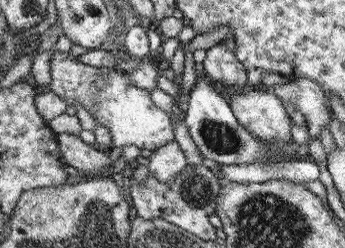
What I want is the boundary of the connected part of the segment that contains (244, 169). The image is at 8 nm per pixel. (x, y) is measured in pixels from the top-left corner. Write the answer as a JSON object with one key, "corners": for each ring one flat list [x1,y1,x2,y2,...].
{"corners":[[301,160,283,162,275,166,265,164,221,164,221,176,225,182,237,184,263,184,269,180,283,180,289,184,305,186,307,182,315,182,319,172,317,164]]}

